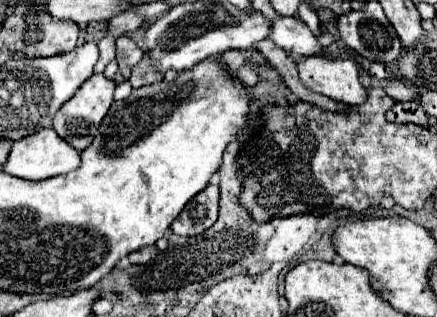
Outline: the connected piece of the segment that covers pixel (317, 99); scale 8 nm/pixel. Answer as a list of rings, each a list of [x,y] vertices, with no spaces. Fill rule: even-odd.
[[[274,46],[274,54],[270,52],[270,54],[266,54],[264,52],[264,56],[270,60],[270,64],[278,70],[278,74],[282,76],[282,80],[286,82],[286,86],[302,100],[302,102],[310,102],[310,104],[314,104],[314,106],[320,106],[322,110],[336,110],[336,112],[348,112],[350,110],[350,106],[344,106],[344,104],[338,104],[338,102],[334,102],[334,100],[330,100],[330,98],[326,98],[326,96],[322,96],[322,94],[316,94],[316,92],[310,92],[310,88],[306,88],[302,82],[300,82],[300,78],[298,78],[298,70],[296,70],[296,58],[294,56],[290,56],[288,52],[284,52],[284,50],[280,50],[280,48],[276,48]]]

